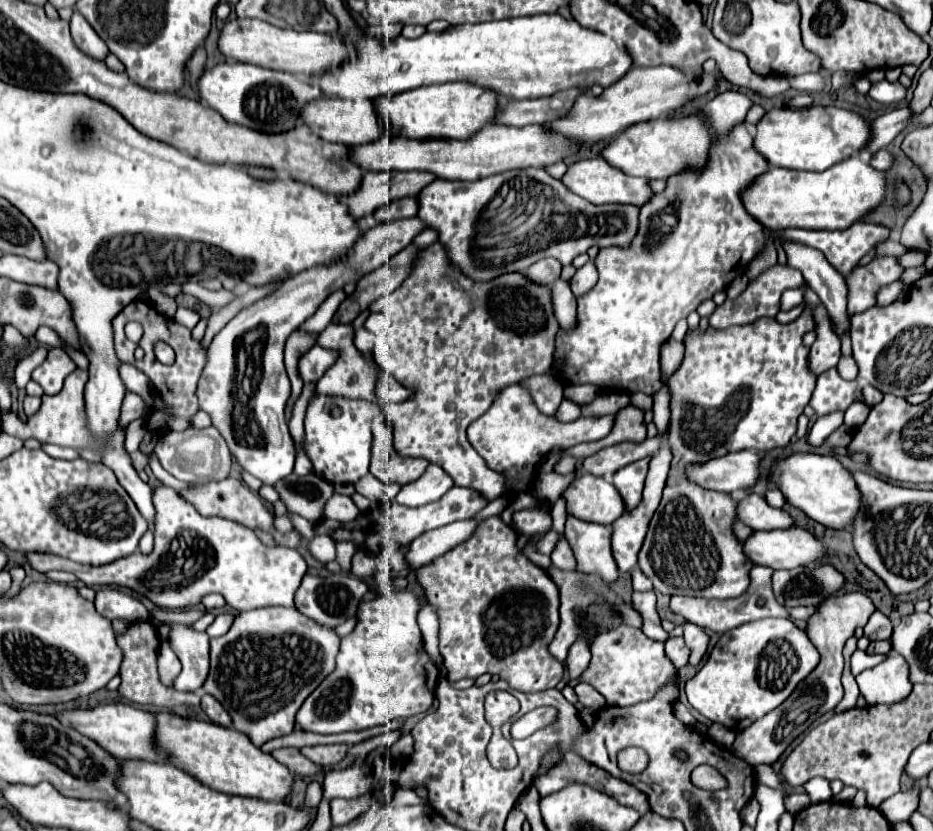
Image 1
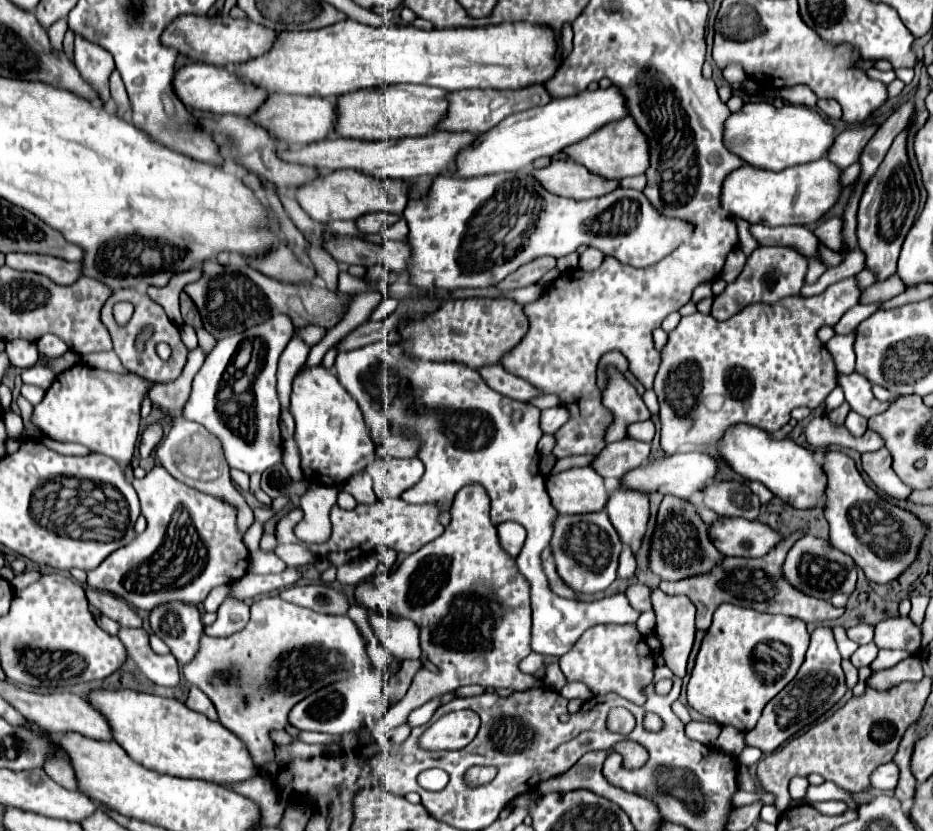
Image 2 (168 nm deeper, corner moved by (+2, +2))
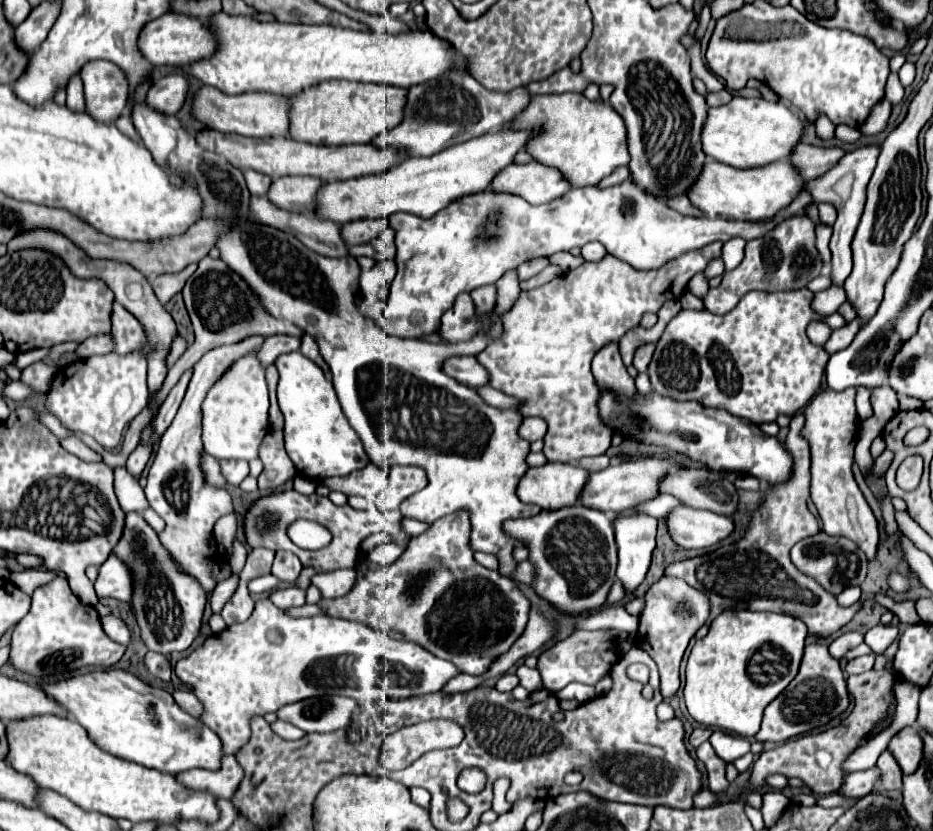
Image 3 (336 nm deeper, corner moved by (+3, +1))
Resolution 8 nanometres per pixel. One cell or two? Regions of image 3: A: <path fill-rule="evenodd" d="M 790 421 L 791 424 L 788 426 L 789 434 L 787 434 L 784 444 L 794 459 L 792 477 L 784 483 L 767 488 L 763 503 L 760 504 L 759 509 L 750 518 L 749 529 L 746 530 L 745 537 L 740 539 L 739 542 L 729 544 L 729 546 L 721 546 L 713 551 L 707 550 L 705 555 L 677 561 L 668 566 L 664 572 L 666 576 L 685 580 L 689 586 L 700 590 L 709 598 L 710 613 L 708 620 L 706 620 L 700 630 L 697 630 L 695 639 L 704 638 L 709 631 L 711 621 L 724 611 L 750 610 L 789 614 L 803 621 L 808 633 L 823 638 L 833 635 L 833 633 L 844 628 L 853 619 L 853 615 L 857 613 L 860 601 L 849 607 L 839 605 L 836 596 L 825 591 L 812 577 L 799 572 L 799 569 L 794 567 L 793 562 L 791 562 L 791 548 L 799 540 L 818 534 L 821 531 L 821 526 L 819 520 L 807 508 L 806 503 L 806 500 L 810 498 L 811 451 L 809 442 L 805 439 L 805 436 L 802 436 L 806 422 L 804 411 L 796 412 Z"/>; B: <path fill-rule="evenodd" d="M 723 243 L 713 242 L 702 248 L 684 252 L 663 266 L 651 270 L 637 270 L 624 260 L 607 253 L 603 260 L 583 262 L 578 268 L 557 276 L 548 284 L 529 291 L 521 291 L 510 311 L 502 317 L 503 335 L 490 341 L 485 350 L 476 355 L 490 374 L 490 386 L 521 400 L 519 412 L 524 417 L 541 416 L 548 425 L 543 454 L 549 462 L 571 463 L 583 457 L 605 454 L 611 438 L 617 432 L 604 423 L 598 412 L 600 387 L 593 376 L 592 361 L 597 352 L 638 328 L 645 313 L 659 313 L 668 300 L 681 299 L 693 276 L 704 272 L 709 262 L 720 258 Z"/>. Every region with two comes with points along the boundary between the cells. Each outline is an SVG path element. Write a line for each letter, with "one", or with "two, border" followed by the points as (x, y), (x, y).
A: one
B: one

